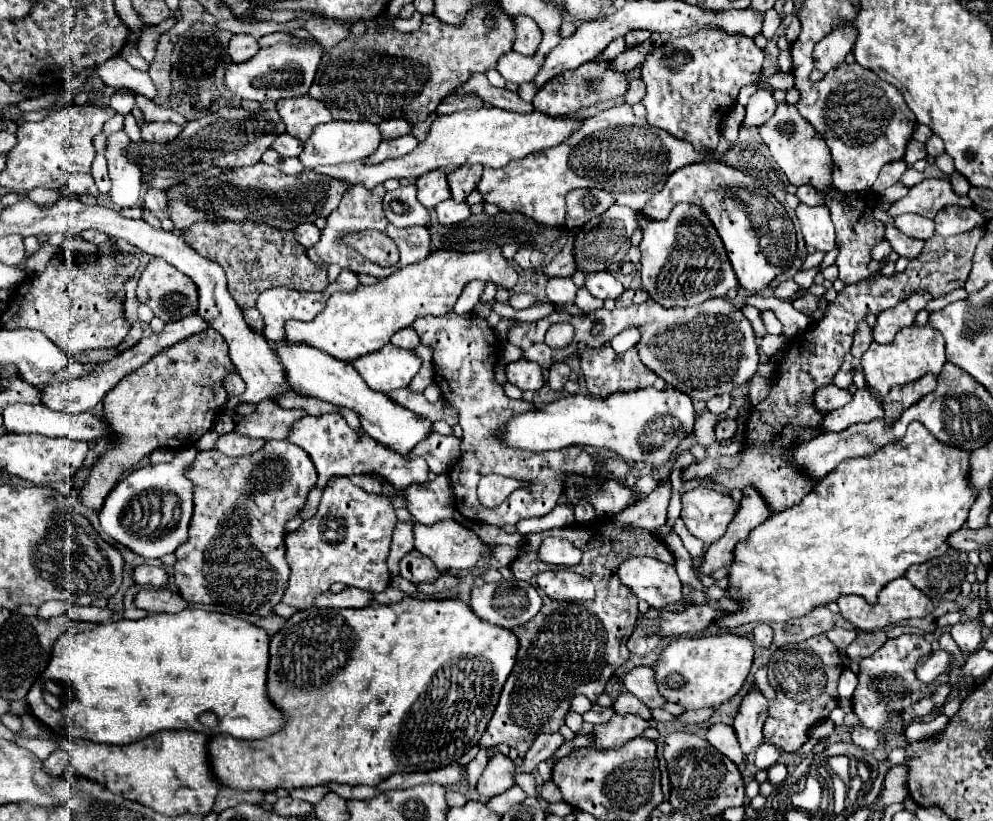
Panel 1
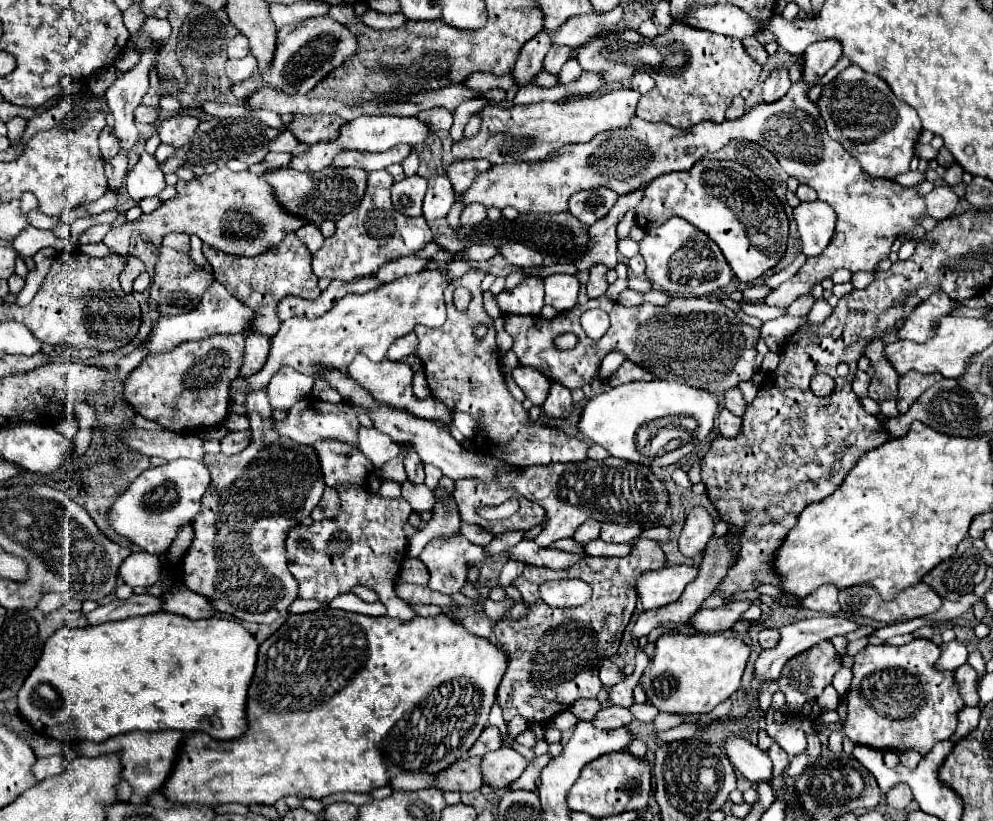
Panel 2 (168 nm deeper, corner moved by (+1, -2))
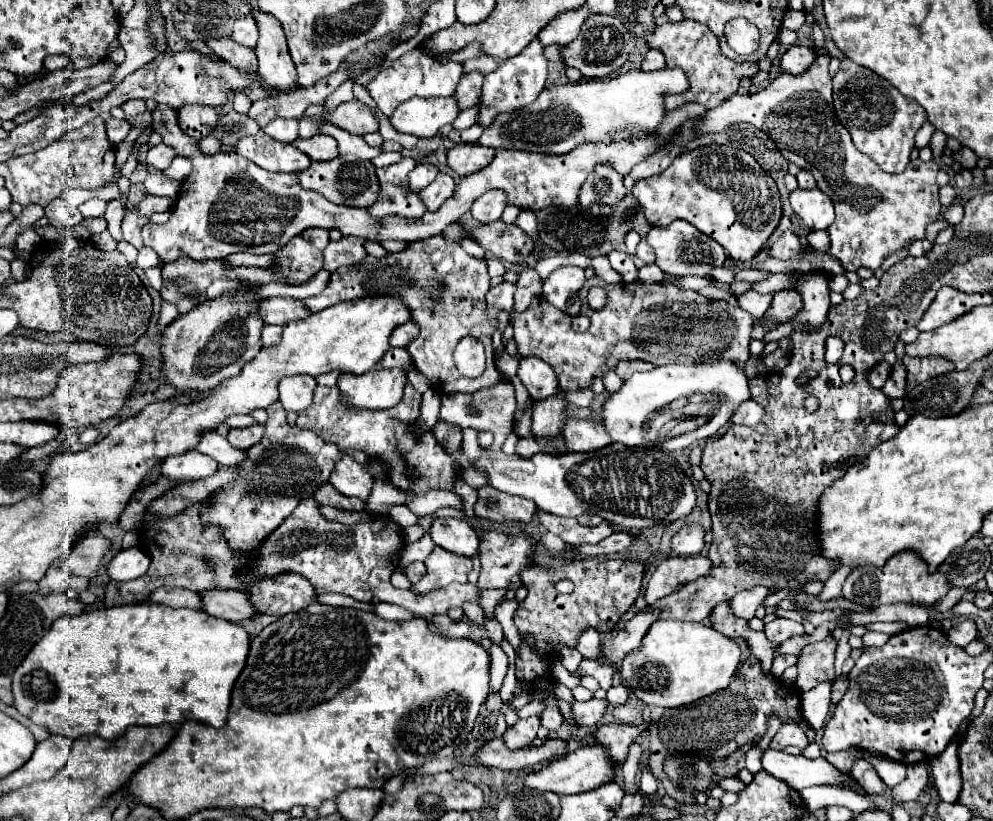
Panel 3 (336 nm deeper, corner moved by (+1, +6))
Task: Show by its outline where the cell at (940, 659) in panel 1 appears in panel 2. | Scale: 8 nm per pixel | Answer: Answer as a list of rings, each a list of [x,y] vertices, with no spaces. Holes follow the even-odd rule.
[[[953,639],[949,643],[941,645],[941,657],[937,661],[937,669],[941,671],[955,671],[967,661],[967,647],[963,641]]]

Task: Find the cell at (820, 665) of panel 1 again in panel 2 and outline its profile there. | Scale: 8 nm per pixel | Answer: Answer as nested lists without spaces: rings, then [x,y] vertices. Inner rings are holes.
[[[817,643],[809,651],[791,659],[781,673],[779,685],[793,709],[799,709],[807,699],[821,695],[831,685],[833,675],[841,667],[841,657],[833,643]]]

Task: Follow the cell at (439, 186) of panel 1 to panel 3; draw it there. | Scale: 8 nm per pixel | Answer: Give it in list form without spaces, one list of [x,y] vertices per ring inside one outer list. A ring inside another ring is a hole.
[[[439,173],[437,179],[421,191],[421,201],[425,203],[425,207],[429,211],[437,211],[441,207],[441,203],[445,203],[453,195],[453,191],[455,191],[453,179],[445,173]]]

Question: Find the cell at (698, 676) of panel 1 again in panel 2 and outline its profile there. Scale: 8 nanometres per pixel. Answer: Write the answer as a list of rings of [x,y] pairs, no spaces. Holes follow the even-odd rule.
[[[721,633],[661,635],[655,641],[653,657],[643,671],[639,685],[645,691],[647,701],[663,713],[677,713],[683,717],[709,713],[739,689],[749,653],[751,649],[741,639],[725,637]]]

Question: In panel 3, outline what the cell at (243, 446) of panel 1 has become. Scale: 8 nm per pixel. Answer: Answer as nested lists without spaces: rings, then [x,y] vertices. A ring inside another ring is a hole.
[[[249,425],[249,427],[243,427],[243,429],[229,429],[229,443],[237,449],[249,449],[253,445],[257,445],[263,437],[263,425]]]

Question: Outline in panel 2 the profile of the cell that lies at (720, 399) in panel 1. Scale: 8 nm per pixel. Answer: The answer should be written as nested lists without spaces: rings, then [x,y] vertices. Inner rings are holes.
[[[735,387],[735,389],[731,389],[731,391],[727,391],[725,393],[725,399],[723,399],[723,407],[725,409],[731,409],[735,415],[745,415],[745,411],[747,411],[747,403],[745,403],[745,397],[743,397],[743,393]]]

